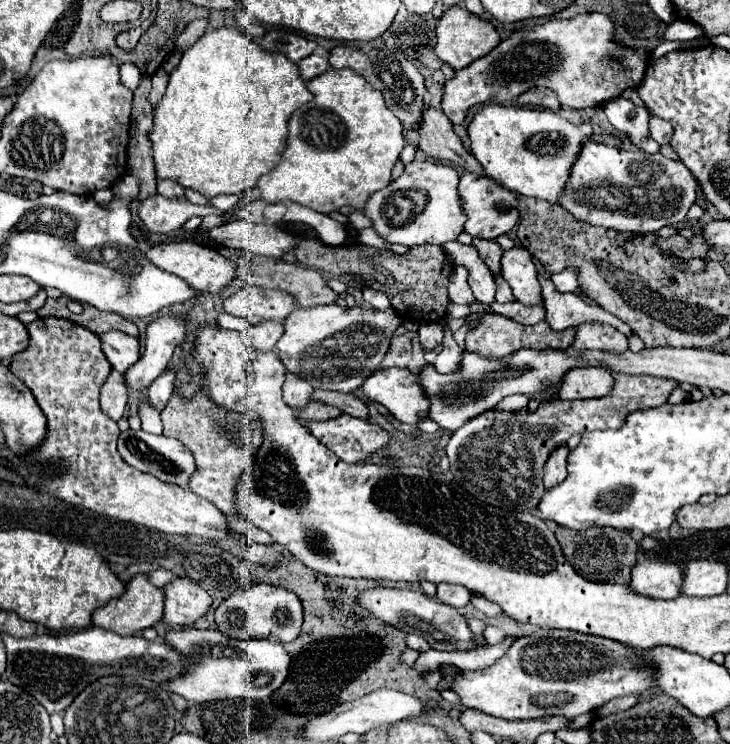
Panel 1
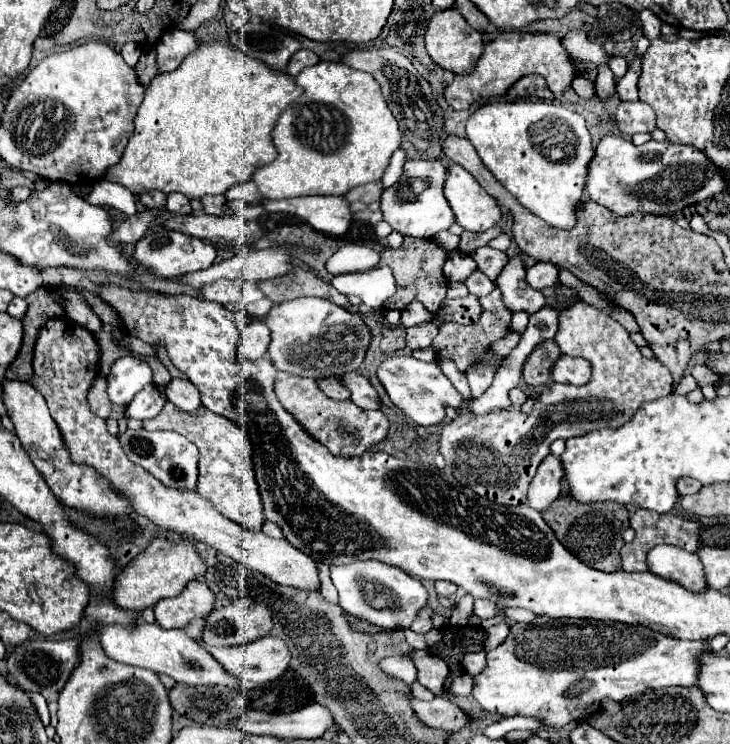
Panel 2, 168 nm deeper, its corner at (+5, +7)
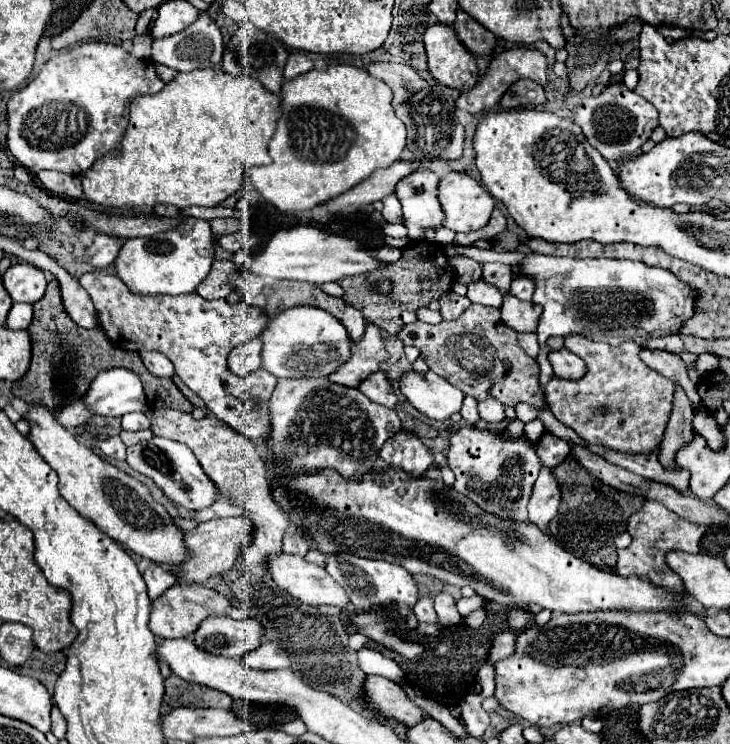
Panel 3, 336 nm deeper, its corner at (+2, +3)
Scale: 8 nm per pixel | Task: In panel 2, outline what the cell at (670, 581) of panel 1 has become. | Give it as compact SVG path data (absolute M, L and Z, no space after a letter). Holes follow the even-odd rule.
M658 545L648 553L648 567L652 573L676 581L694 593L708 589L706 573L696 553L688 553L674 545Z

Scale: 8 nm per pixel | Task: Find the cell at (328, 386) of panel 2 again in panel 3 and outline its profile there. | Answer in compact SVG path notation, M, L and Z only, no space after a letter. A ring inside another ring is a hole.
M367 323L365 327L365 335L359 343L355 343L353 349L353 357L349 359L349 363L341 365L341 369L337 369L337 373L329 375L329 381L337 383L337 385L345 385L345 387L359 387L359 383L379 371L381 361L387 359L387 351L383 347L383 337L381 337L381 329L375 327L373 323Z

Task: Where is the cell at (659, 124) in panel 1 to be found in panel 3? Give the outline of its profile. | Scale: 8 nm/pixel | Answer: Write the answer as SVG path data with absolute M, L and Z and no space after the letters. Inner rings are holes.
M609 85L597 97L585 97L575 109L575 123L581 125L589 143L607 159L607 161L621 161L623 157L635 155L641 145L651 137L657 123L657 109L639 97L635 91L625 89L625 85Z

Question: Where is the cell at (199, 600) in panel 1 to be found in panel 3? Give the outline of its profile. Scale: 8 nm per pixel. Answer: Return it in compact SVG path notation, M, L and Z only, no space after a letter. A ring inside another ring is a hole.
M175 585L167 593L163 593L157 601L153 601L151 609L151 623L149 629L161 637L161 639L177 639L193 635L199 627L199 623L211 615L225 615L225 609L229 607L229 599L215 589L209 589L205 585Z

